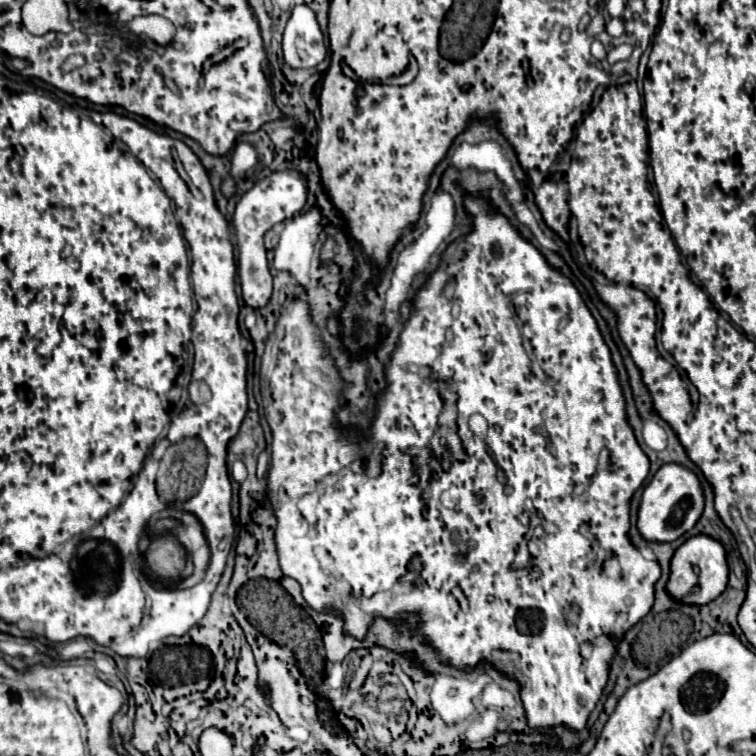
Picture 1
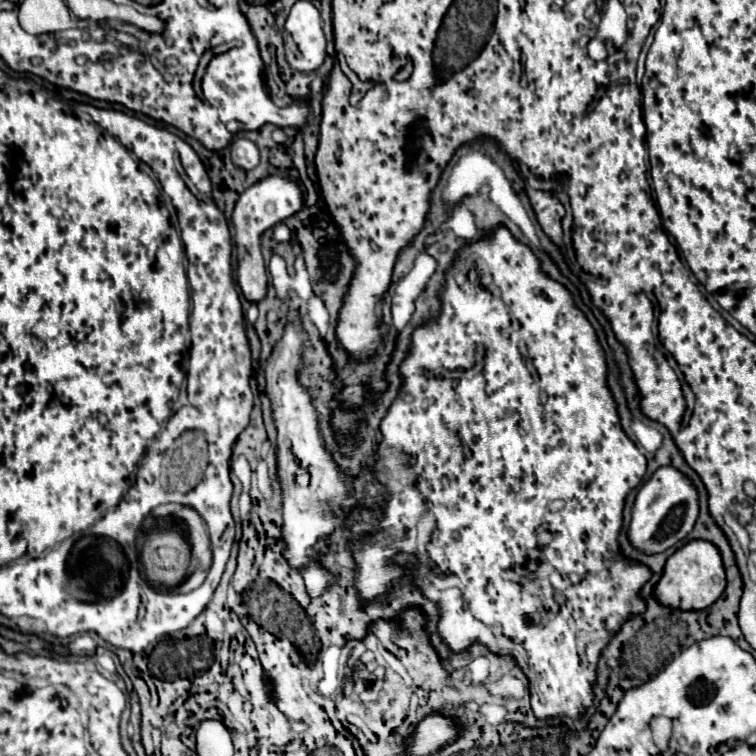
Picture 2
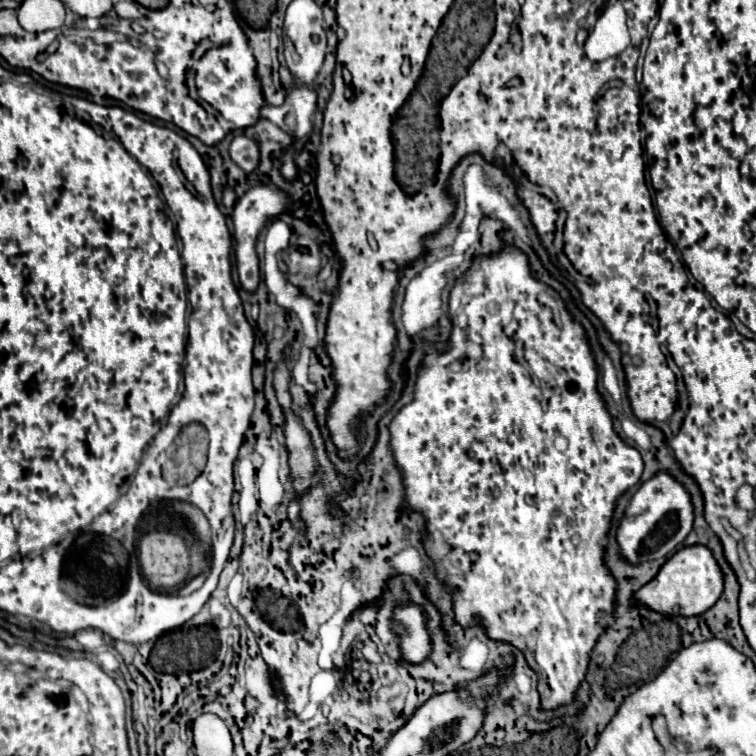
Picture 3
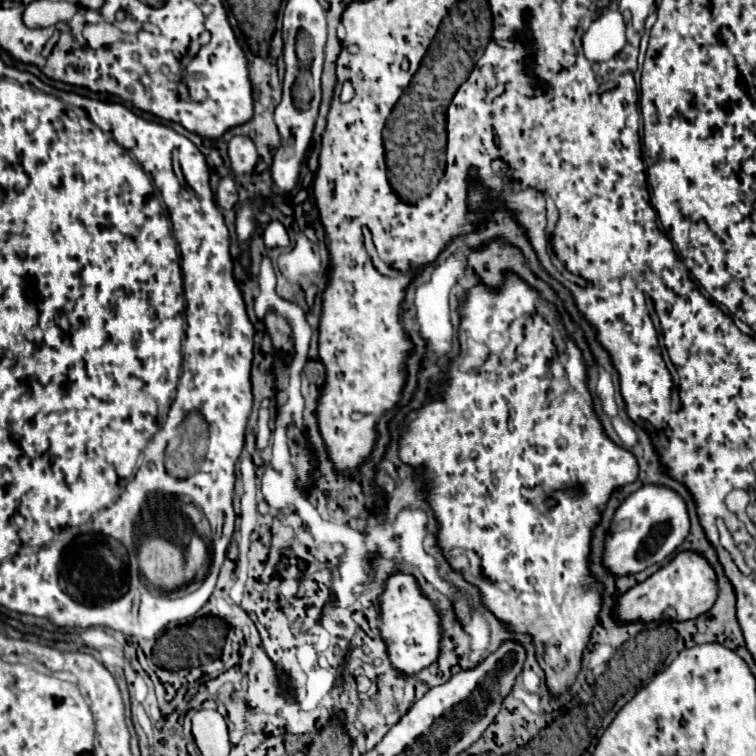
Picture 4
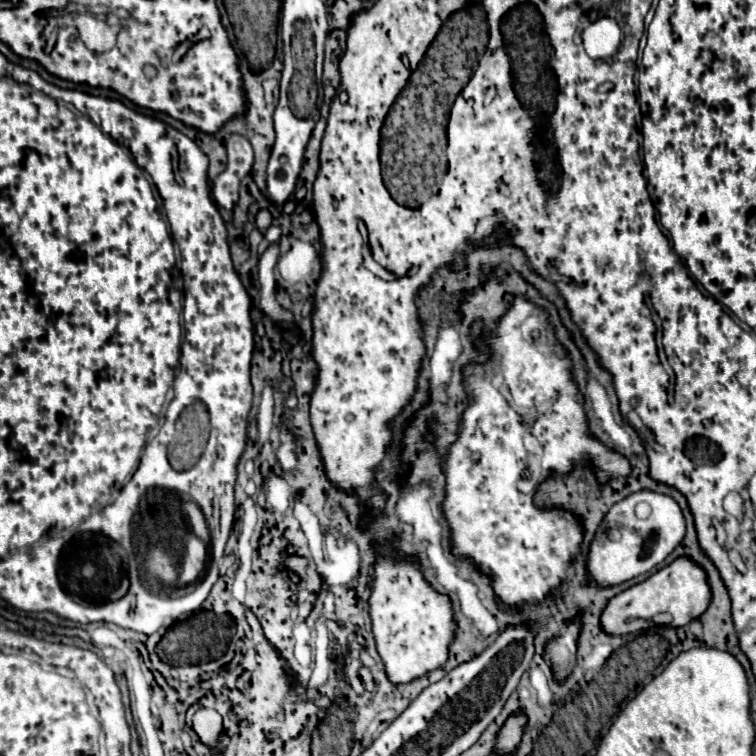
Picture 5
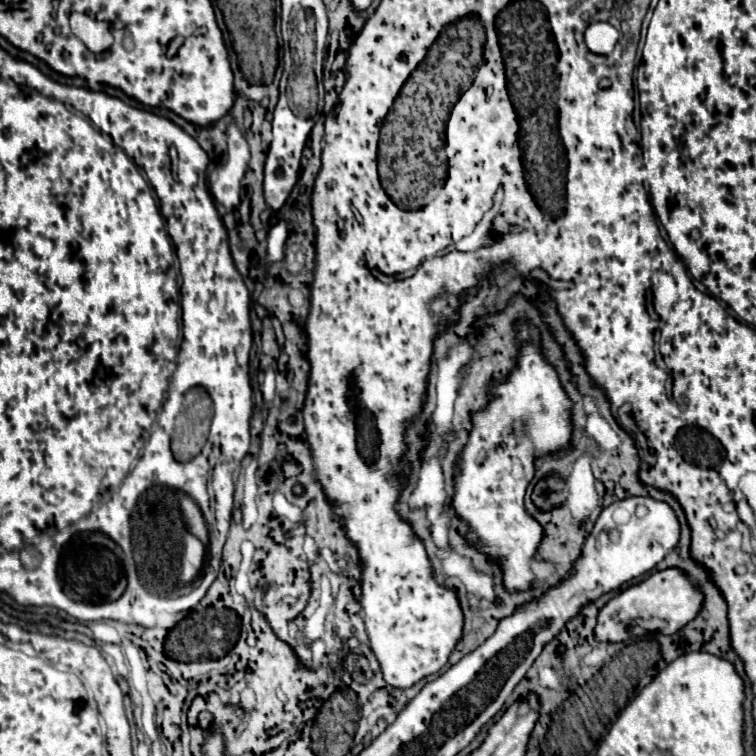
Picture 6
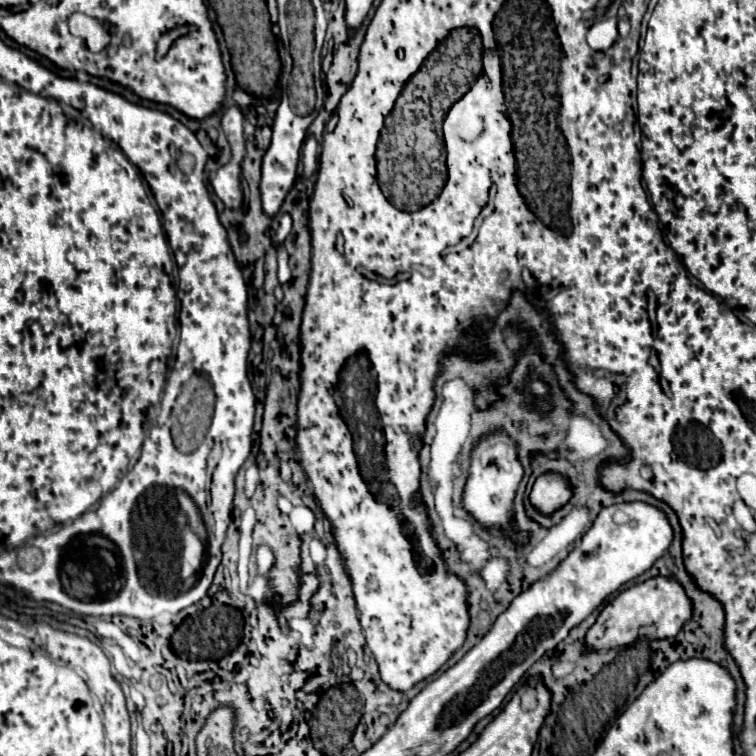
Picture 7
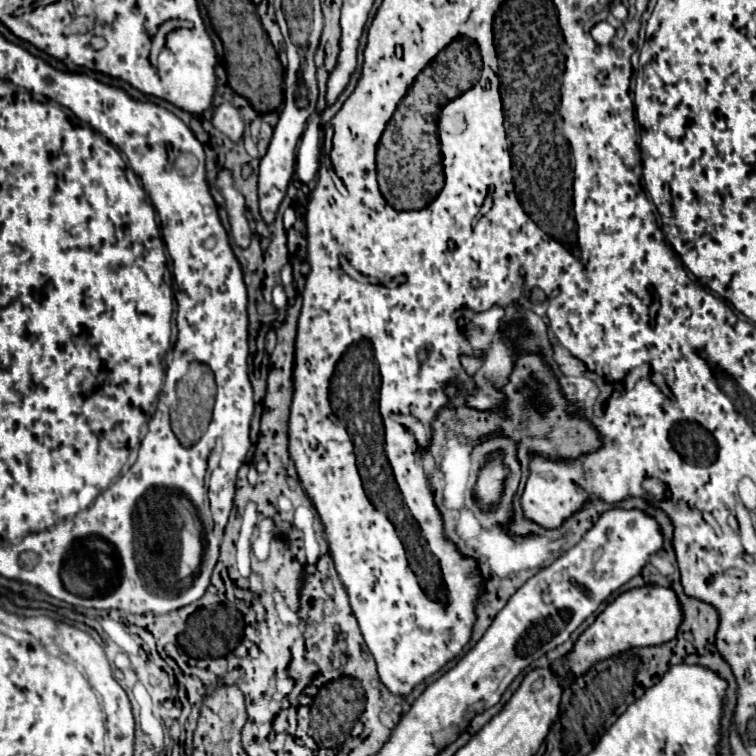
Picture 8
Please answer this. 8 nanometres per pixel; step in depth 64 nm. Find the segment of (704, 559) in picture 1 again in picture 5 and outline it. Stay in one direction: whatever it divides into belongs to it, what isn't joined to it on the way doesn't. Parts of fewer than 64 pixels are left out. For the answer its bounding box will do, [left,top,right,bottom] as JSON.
[600,556,712,634]

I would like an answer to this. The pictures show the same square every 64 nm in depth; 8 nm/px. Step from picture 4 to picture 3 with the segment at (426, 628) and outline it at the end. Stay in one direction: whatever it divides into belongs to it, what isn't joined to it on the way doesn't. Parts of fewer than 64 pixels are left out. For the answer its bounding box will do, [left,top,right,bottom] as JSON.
[396,606,430,662]

